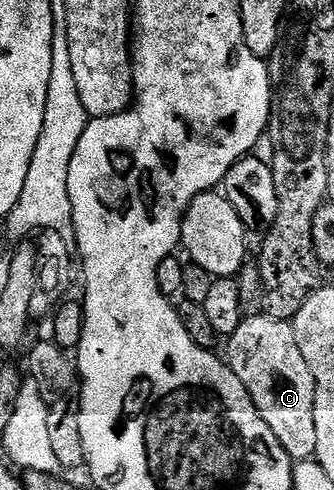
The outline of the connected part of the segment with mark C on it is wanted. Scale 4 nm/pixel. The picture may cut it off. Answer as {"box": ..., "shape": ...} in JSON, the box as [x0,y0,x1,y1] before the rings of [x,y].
{"box":[227,312,318,460],"shape":[[[263,312],[245,317],[227,339],[228,366],[242,380],[257,412],[270,424],[270,432],[278,436],[278,444],[286,448],[293,460],[308,460],[316,453],[318,431],[314,428],[314,376],[306,356],[298,348],[291,322],[274,320]]]}

